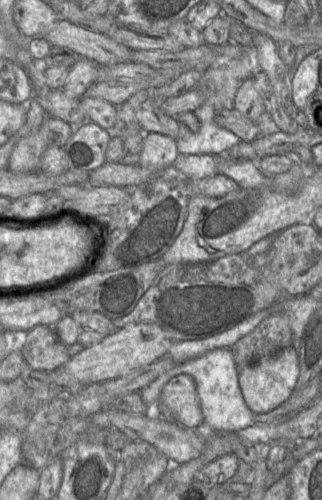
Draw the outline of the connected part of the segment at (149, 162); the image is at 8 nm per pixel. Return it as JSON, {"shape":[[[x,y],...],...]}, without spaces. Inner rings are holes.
{"shape":[[[146,133],[137,164],[160,173],[173,165],[178,156],[177,139],[159,133]]]}

